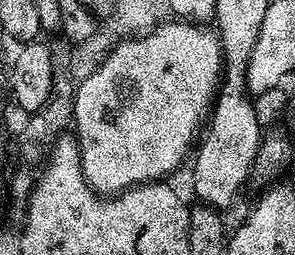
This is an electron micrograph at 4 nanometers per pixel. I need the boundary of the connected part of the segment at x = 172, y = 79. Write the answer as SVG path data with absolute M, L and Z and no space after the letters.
M167 20L154 27L154 29L146 31L145 34L131 36L111 46L110 53L98 63L98 67L92 73L85 75L77 83L74 92L72 126L73 129L78 129L76 137L78 139L78 151L80 152L80 160L82 161L84 180L93 188L94 192L103 196L117 196L123 190L128 190L132 186L143 186L145 182L157 182L165 179L167 176L170 176L166 174L172 173L185 158L187 161L188 155L191 153L196 139L199 137L199 135L197 136L198 125L204 122L207 115L211 113L212 103L217 95L220 79L223 77L223 74L224 59L222 57L221 37L206 24L185 20Z

